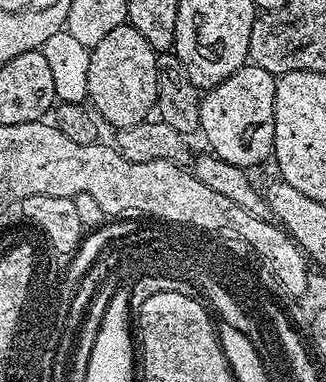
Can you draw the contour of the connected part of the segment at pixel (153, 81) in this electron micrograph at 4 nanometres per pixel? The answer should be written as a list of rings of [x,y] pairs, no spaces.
[[[128,24],[109,31],[91,50],[87,96],[94,112],[104,122],[115,125],[116,130],[133,127],[152,116],[159,99],[161,72],[161,64],[155,57],[158,57],[157,50],[149,47],[145,38]]]

